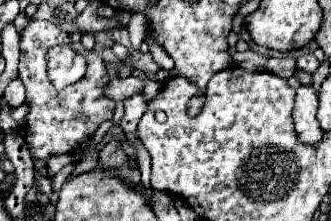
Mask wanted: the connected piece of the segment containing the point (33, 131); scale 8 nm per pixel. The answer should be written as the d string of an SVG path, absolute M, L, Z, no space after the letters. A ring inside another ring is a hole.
M30 20L20 38L20 74L18 74L18 78L26 86L24 104L28 106L26 126L22 128L22 136L26 140L32 160L42 160L44 164L52 156L72 154L80 144L84 144L96 132L96 128L102 122L112 120L112 114L114 114L114 100L106 98L102 92L102 88L110 80L106 66L98 54L84 50L78 42L72 44L72 48L76 52L80 52L88 62L88 70L86 70L84 78L64 90L56 90L54 84L48 82L46 54L48 54L48 48L52 48L56 44L72 44L72 42L64 30L60 30L56 24L46 22L46 20Z

